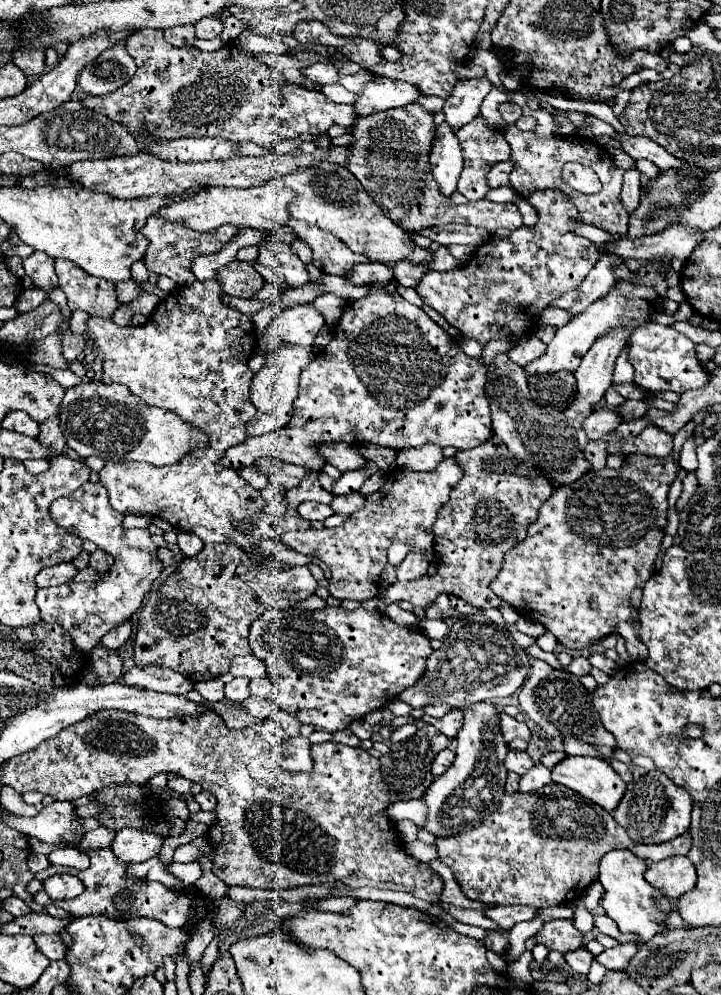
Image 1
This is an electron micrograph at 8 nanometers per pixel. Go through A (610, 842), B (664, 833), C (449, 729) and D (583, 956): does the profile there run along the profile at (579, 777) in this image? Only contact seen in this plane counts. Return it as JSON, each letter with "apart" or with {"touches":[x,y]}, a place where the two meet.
{"A":{"touches":[583,796]},"B":{"touches":[621,798]},"C":"apart","D":"apart"}

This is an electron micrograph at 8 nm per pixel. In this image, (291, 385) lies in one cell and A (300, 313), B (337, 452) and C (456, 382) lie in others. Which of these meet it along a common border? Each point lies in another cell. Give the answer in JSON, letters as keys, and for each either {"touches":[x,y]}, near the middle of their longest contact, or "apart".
{"A":{"touches":[289,344]},"B":"apart","C":{"touches":[292,403]}}

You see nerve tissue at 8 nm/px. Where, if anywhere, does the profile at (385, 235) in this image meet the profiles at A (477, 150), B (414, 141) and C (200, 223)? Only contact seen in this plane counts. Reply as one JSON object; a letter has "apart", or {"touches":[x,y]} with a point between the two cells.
{"A":"apart","B":{"touches":[375,202]},"C":{"touches":[293,198]}}

